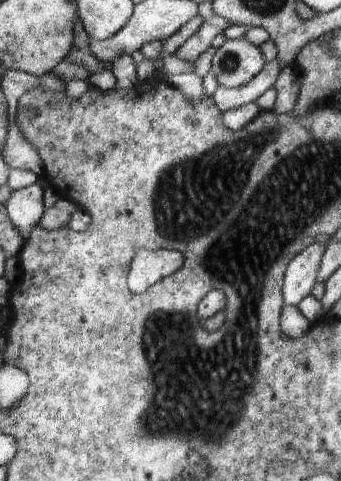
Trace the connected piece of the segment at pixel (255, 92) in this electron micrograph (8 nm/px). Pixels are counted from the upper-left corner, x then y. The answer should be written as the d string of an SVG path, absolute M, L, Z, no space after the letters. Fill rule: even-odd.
M279 59L269 62L265 70L257 78L243 86L243 88L227 88L220 84L219 90L213 97L223 112L229 112L233 108L241 108L252 102L258 102L259 98L270 88L276 86L283 72L283 66Z

